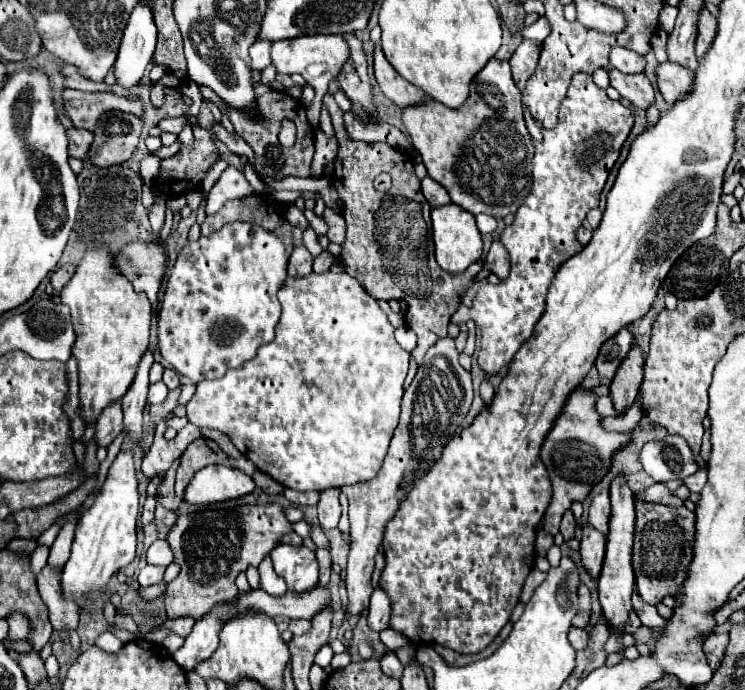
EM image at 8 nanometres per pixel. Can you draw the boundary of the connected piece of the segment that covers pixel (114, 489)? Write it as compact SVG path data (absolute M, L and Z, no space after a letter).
M120 452L112 462L106 482L100 494L94 498L92 506L84 510L78 518L76 536L72 542L72 554L62 572L62 588L74 602L80 596L96 596L110 576L130 564L136 556L136 518L138 518L138 480L134 468L134 456L130 452Z

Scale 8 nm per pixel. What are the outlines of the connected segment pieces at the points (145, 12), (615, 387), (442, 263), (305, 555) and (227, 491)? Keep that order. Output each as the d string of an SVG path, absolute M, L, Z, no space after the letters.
M138 2L138 8L134 8L126 24L126 32L122 36L118 58L114 64L116 84L122 86L124 90L136 86L152 60L154 48L156 48L156 26L150 8L146 8L146 2Z
M634 344L628 356L622 360L612 384L610 384L610 396L614 400L616 410L626 412L628 406L636 400L636 394L642 384L642 366L644 366L644 354Z
M456 204L438 206L432 210L432 238L436 244L438 266L450 274L464 272L470 264L478 262L482 256L482 238L476 228L476 220L470 212Z
M278 544L270 556L274 572L286 580L288 590L306 592L318 584L318 562L310 548Z
M212 464L194 474L184 490L188 504L214 504L224 500L236 500L250 494L256 488L252 478L242 470Z

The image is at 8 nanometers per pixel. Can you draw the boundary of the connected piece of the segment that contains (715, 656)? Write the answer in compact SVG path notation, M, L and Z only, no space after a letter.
M714 632L704 648L706 648L706 658L708 658L708 664L712 670L718 670L722 658L724 658L724 652L726 652L726 646L728 646L728 634L726 632Z

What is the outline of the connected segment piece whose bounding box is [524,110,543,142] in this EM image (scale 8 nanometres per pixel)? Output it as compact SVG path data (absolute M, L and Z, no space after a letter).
M528 110L524 112L524 118L526 118L526 126L532 138L537 142L541 142L543 139L543 136L541 134L540 124L536 122L536 120L532 118L532 116L530 116L530 112L528 112Z

